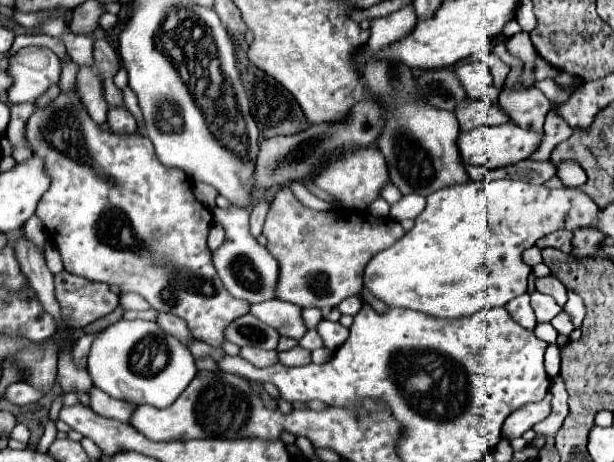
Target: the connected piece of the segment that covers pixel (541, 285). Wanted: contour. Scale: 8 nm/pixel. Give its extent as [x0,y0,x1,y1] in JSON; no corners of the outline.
[536,276,566,306]

